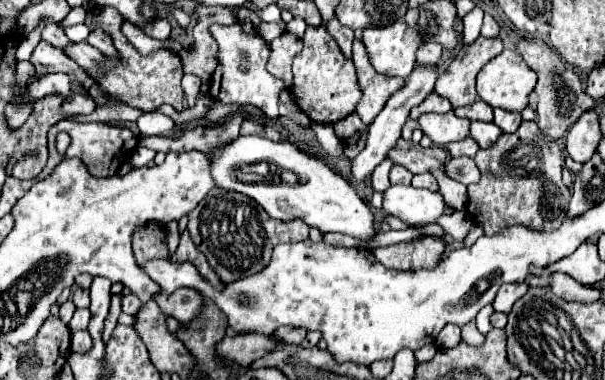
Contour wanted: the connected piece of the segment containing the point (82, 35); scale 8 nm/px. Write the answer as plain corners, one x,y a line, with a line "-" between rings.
75,25
75,27
65,27
63,29
65,31
65,35
69,37
69,41
85,41
87,39
87,35
89,35
89,29
85,27
85,25

